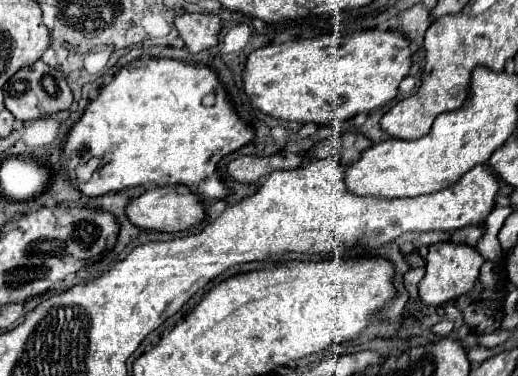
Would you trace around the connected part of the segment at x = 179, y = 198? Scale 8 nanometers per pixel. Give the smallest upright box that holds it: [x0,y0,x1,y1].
[125,186,205,232]

